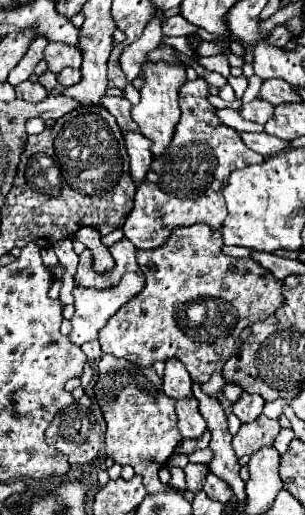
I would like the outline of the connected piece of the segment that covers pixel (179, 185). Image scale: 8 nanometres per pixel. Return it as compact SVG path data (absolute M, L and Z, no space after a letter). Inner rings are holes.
M203 77L185 81L179 87L181 127L175 129L171 155L155 157L145 183L137 187L133 209L123 225L125 237L137 249L157 249L165 245L175 227L205 223L221 229L227 209L223 189L231 171L257 163L261 157L253 153L239 137L239 131L227 127L217 117L217 109L209 103L209 83Z

